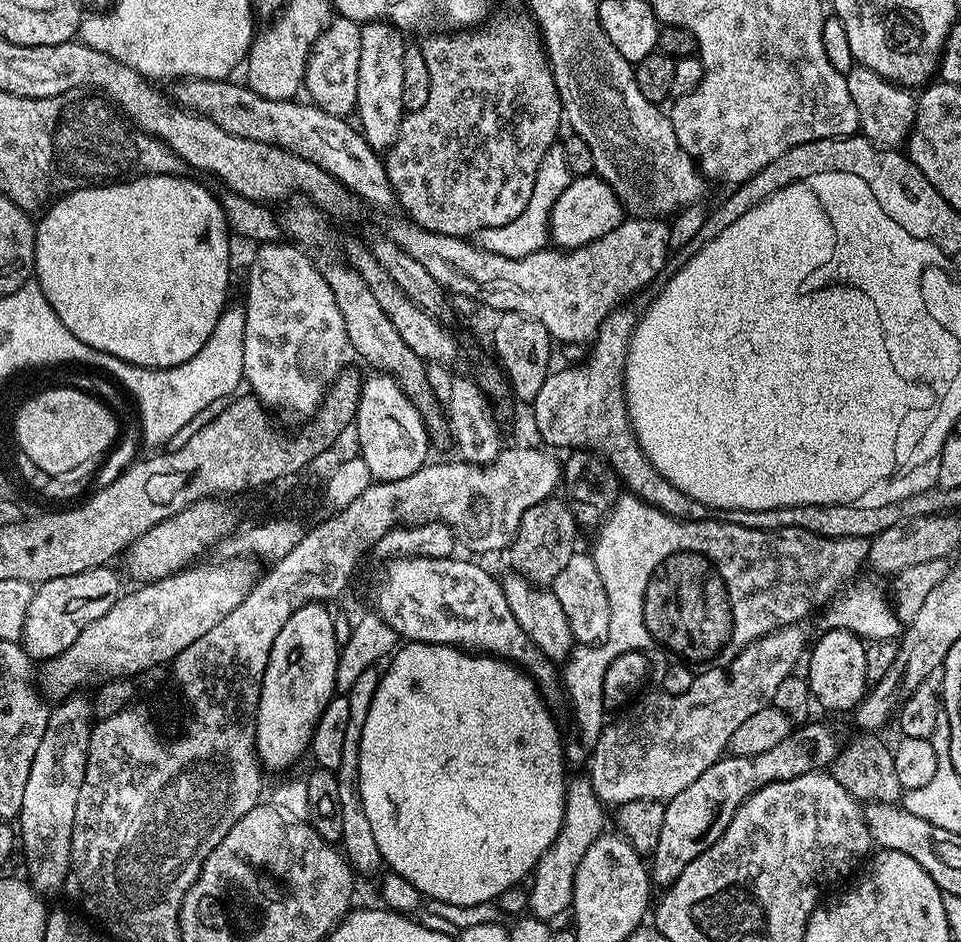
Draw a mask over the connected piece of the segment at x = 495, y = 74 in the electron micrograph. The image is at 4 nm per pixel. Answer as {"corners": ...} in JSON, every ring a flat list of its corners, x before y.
{"corners":[[517,17,499,23,489,32,480,33,477,36,468,36,459,41,444,40,442,37,430,38,423,42,422,49,426,58,427,69,430,74,430,94,426,104,417,112,408,112,403,117,400,129,397,132,396,141,387,149,386,165,389,182,395,192,395,199,401,204,403,211,409,220,415,224,421,224,431,232,441,232,447,236,457,238,468,238,473,234,481,232,483,228,497,228,506,226,522,210,526,210,526,202,530,202,530,194,534,194,534,178,538,174,538,166,550,150,550,146,557,143,562,126,562,109,559,91,555,86,555,78,548,61,547,51,542,43,541,37,532,34,531,26,522,22]]}

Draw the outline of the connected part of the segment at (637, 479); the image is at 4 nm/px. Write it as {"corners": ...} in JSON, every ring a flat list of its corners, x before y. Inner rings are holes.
{"corners":[[624,302,613,308,591,341,592,353,577,368,567,366,560,373,548,375,538,391,534,414,538,430,545,445,557,444,567,450,587,450,604,457,620,477,620,483,631,495,642,502,662,510,662,514,675,520,721,520,723,524,737,524,747,528,801,528,830,538,879,536,890,526,900,523,901,505,886,504,865,508,858,504,803,504,774,510,730,510,707,508,702,502,691,500,678,486,674,486,646,458,636,441,632,424,628,420,628,403,624,401,624,363,628,357,628,343,636,328,638,308]]}

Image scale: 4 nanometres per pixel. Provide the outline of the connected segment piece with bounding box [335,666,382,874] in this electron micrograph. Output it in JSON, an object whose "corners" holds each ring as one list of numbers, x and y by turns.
{"corners":[[373,666,362,670,352,684,347,685,346,695,350,702,350,723,346,726,346,742,342,746,342,762,335,773,338,778,338,795,342,802,342,845,343,855,346,857,353,873,376,872,382,868,378,842,374,842,374,834,370,831,370,822,366,818,366,810,362,806,360,797,360,739,362,726,366,722,366,714,370,710,370,702,380,685,382,675,379,667]]}

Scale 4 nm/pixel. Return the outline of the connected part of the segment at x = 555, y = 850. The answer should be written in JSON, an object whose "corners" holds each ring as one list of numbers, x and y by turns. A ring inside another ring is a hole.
{"corners":[[587,775,576,776,567,781,564,789,564,817,551,846,544,851,542,858,536,863,534,875,530,882,535,884,536,892,564,892,572,894,574,890,574,874,578,870,578,862,586,850,605,831,605,805,598,798,591,779]]}

